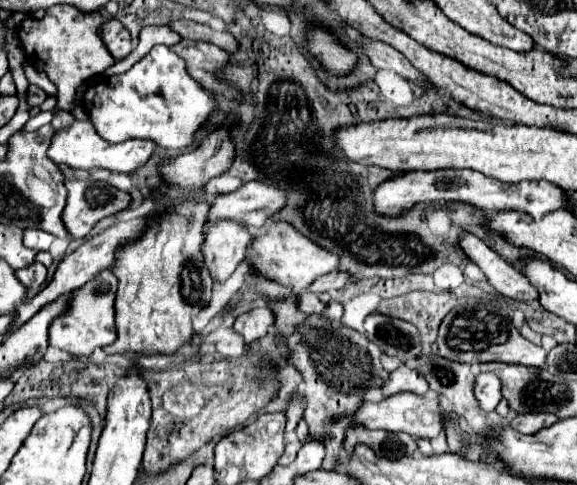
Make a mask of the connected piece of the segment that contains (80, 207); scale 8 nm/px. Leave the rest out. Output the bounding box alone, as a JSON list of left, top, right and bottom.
[63,179,131,237]

